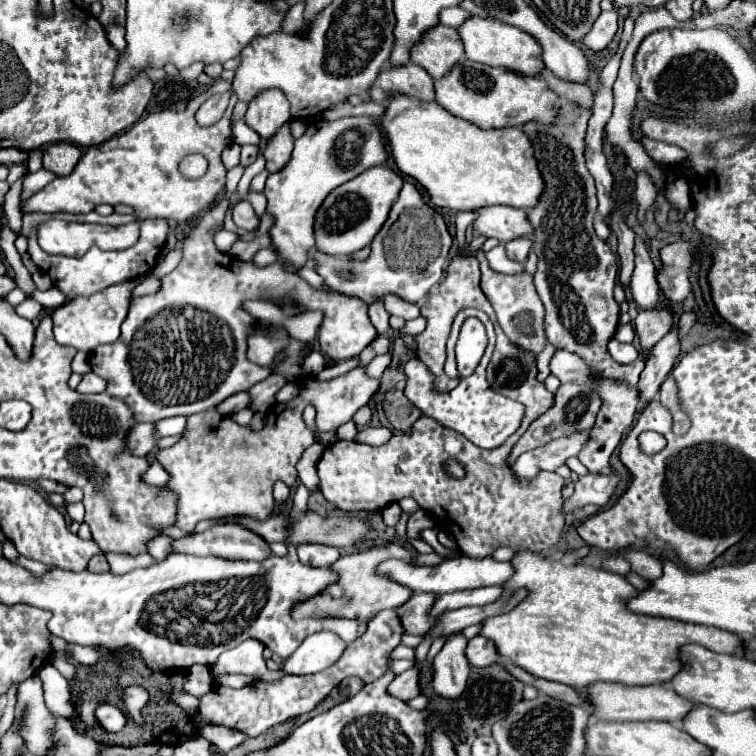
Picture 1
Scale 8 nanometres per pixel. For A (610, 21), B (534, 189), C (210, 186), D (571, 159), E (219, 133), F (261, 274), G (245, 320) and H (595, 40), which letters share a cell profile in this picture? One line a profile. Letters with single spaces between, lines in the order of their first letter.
A H
B
C E
D
F G

